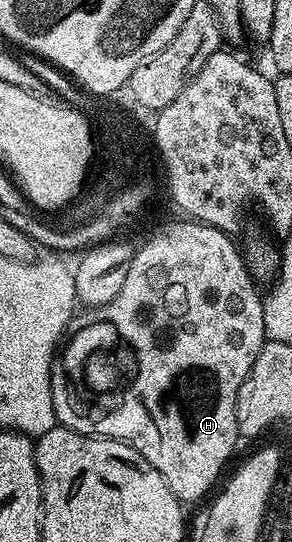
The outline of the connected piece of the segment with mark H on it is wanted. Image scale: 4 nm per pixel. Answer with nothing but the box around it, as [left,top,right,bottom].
[50,220,268,504]

